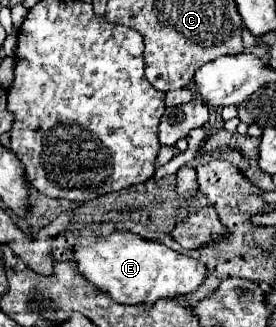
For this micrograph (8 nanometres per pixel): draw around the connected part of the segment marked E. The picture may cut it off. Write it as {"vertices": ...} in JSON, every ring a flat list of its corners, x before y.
{"vertices":[[114,231,108,237,98,237,86,245,76,243,72,247,72,255,74,255,74,261,78,265,78,271,82,275,86,275,88,281,96,289,100,289,102,293,106,293,108,297,112,297,118,303,132,303,132,305,134,303,154,303,158,299,168,299,174,295,186,295,190,291,196,291,204,279,204,273,206,273,204,263,200,263,184,253,172,251,160,241,142,239,140,235,136,235,132,231]]}

